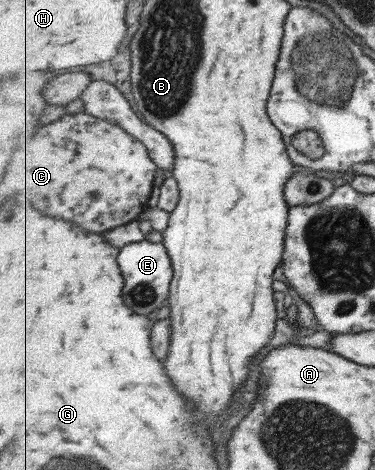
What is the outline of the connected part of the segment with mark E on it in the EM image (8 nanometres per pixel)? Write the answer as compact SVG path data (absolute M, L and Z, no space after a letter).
M149 239L132 242L121 248L118 263L125 280L126 304L144 316L161 309L168 301L169 285L174 280L174 265L167 249Z

